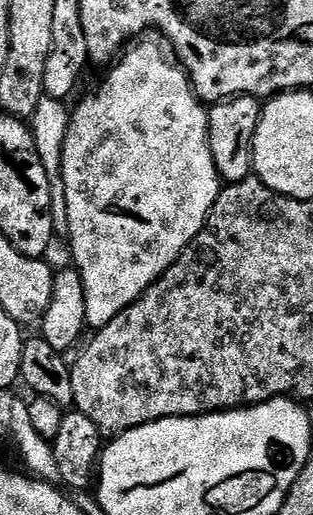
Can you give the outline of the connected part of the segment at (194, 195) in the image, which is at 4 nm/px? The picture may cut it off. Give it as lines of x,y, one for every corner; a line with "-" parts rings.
143,42
129,45
115,65
105,73
109,74
105,76
104,83
97,88
96,94
86,95
81,100
80,107
72,110
72,123
66,132
62,156
64,206
68,209
68,234
72,237
72,258
76,261
73,263
75,269
80,271
82,284
86,288
86,320
93,331
110,324
110,320
114,320
118,312
125,310
130,303
137,302
180,259
180,253
206,229
208,217
222,189
222,179
210,152
208,110
193,88
188,71
169,57
163,45
160,47
156,42

